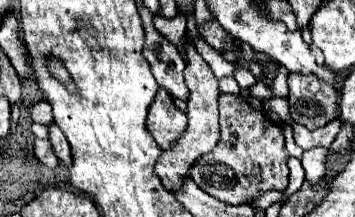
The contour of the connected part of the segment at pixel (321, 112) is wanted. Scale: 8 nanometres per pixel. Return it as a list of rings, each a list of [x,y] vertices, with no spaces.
[[[288,73],[290,115],[306,129],[318,129],[336,117],[338,93],[316,75]]]

